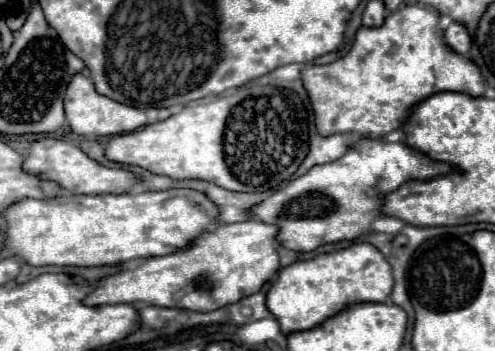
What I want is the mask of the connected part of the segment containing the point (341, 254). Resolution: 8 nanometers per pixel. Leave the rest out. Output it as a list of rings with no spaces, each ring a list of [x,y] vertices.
[[[360,241],[340,251],[322,253],[308,261],[296,261],[278,271],[278,277],[266,295],[266,307],[278,319],[282,333],[288,335],[316,327],[346,305],[360,301],[384,303],[392,293],[392,285],[390,263],[374,245]]]

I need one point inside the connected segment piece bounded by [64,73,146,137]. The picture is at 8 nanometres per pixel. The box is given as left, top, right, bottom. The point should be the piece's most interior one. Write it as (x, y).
(89, 114)

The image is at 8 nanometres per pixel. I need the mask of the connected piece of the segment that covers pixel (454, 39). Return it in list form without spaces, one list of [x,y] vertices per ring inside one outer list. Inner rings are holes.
[[[452,23],[444,31],[444,41],[458,55],[466,55],[470,49],[470,35],[466,33],[466,29],[460,23]]]

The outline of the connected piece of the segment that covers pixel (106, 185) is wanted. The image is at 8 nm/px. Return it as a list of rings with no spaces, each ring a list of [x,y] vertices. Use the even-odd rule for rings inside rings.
[[[40,139],[30,145],[30,149],[24,153],[22,169],[28,175],[36,175],[44,181],[54,181],[60,185],[62,191],[70,195],[102,195],[102,193],[124,193],[136,183],[136,177],[118,167],[104,167],[90,157],[86,157],[76,145],[58,141],[58,139]]]

